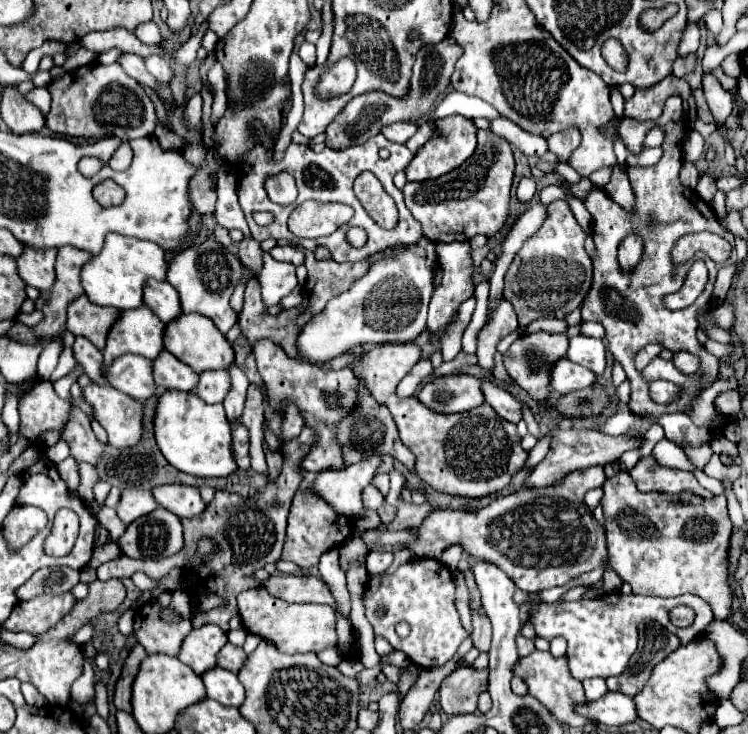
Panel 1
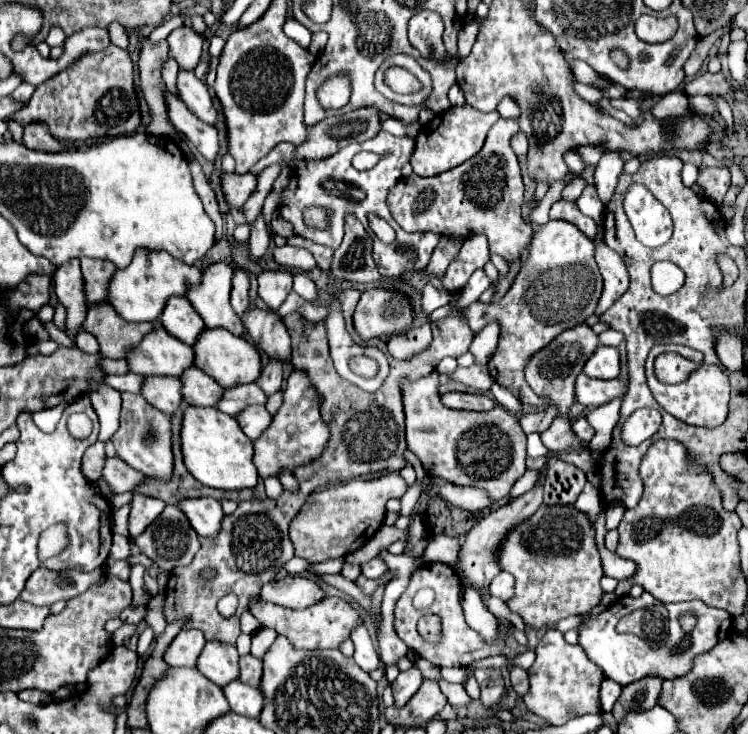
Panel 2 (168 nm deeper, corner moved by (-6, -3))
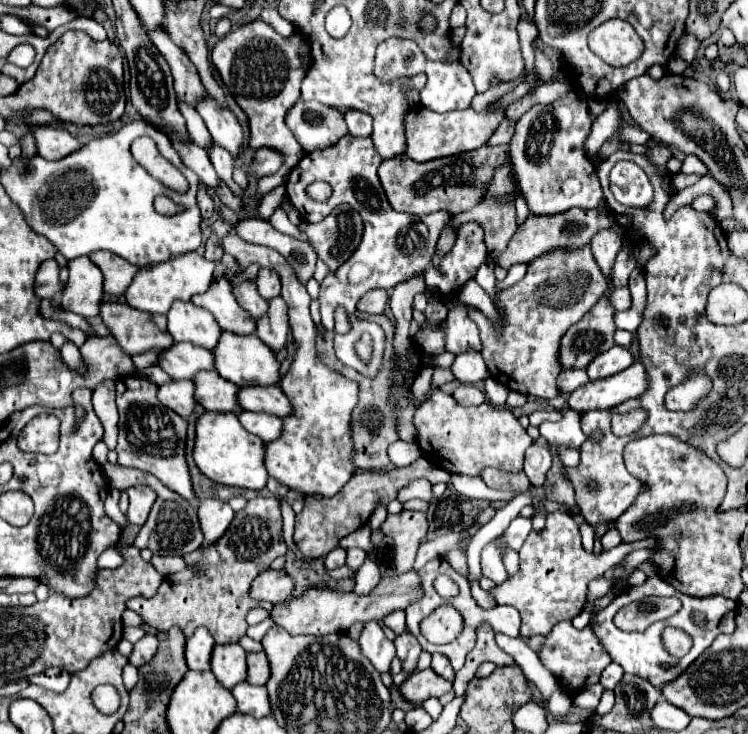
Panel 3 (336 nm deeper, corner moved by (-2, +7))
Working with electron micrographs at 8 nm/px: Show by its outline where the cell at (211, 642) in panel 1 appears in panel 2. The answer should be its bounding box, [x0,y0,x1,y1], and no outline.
[196,640,238,686]

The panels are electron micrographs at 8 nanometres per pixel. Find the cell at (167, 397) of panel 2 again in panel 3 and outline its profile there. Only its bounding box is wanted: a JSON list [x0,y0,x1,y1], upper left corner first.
[158,380,196,418]

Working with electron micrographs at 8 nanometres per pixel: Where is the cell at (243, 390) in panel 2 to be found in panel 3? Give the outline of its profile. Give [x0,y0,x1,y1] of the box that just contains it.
[238,386,292,418]

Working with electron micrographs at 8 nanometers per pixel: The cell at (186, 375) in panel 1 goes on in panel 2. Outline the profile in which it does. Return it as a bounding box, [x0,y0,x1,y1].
[180,366,224,406]

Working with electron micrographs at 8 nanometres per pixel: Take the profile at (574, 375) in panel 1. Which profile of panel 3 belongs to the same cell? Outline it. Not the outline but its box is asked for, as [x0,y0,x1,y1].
[568,362,648,414]

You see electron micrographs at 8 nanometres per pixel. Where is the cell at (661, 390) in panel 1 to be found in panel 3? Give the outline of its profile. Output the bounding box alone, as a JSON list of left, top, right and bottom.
[666,374,710,412]

